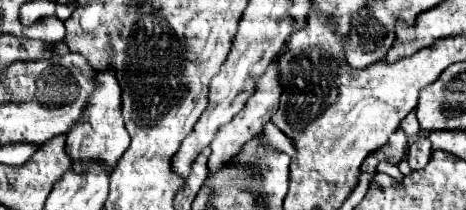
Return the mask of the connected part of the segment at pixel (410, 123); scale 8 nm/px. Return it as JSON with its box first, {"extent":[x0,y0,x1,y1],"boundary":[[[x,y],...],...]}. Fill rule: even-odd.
{"extent":[400,111,420,137],"boundary":[[[412,111],[412,113],[408,113],[408,117],[404,117],[404,119],[402,119],[400,129],[402,129],[408,137],[414,137],[414,135],[418,135],[418,133],[420,133],[420,125],[418,125],[418,121],[416,121],[414,111]]]}

